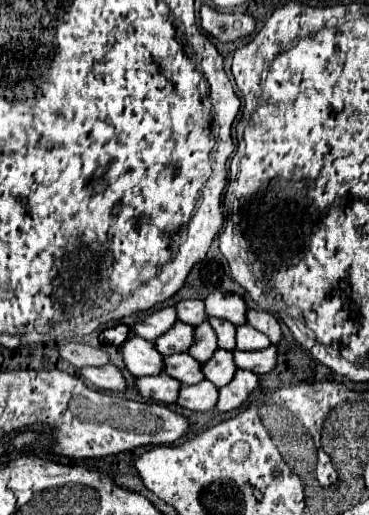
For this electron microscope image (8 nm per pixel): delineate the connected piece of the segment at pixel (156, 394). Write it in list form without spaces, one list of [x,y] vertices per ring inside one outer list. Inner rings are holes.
[[[160,373],[154,377],[138,377],[134,385],[140,397],[144,397],[146,401],[156,401],[164,405],[174,403],[180,391],[180,383],[176,379],[170,379],[166,373]]]

